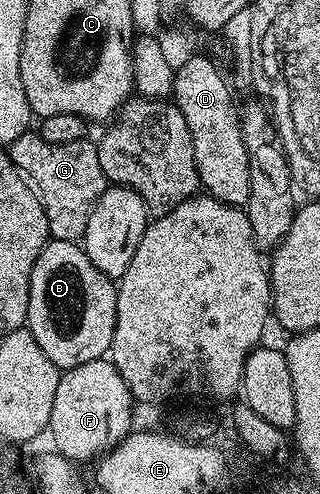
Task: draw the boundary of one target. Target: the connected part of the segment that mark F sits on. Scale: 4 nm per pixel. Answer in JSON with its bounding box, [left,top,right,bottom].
[47,358,134,464]

